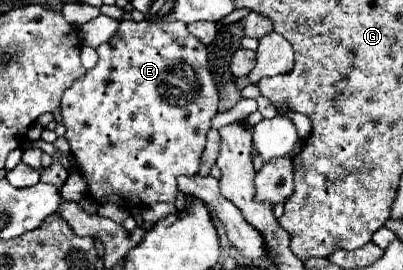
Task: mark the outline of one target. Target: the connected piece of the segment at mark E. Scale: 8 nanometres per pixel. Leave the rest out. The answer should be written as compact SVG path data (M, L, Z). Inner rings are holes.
M121 21L117 33L103 45L97 47L99 61L93 69L85 73L83 79L77 79L61 99L61 113L63 113L63 123L67 127L67 141L71 145L71 153L79 163L79 173L85 177L89 185L89 195L97 203L115 203L123 205L127 209L131 207L147 207L159 201L173 203L177 191L177 177L179 175L195 175L199 171L199 159L205 149L205 135L211 129L211 119L217 115L217 87L215 81L211 79L209 63L207 63L207 49L203 43L199 43L189 31L185 23L173 21L173 23L151 23L151 21Z

